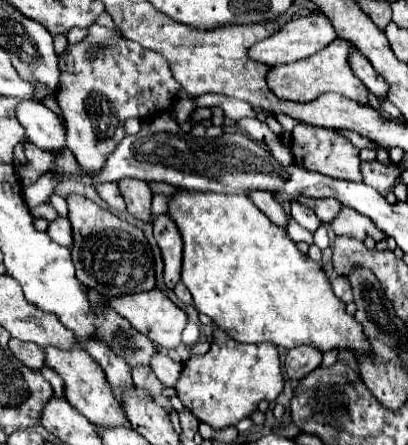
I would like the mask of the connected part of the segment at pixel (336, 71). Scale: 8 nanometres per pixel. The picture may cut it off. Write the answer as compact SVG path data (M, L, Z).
M335 39L333 43L329 43L325 49L321 49L319 53L315 53L311 57L293 61L289 65L273 67L267 75L267 85L279 99L297 101L297 103L307 103L307 101L317 99L321 93L333 91L333 93L345 95L357 103L369 105L367 91L361 91L361 81L353 75L353 71L349 69L349 63L347 63L347 55L349 55L351 47L353 45L349 45L347 41Z

